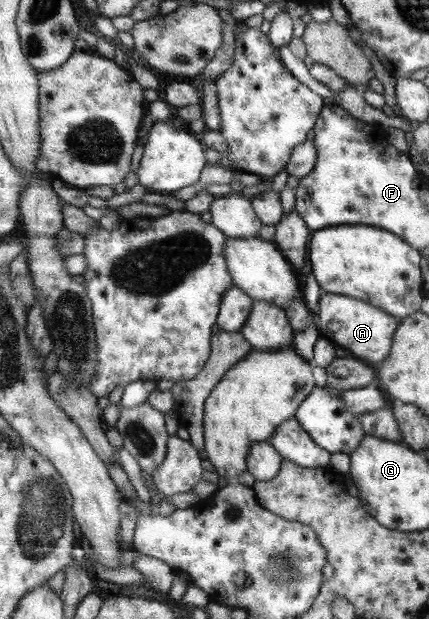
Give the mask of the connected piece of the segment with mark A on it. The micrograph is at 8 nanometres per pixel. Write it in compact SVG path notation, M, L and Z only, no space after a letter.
M323 293L319 299L314 324L321 337L344 348L349 356L360 361L380 362L391 350L390 344L394 340L392 336L395 336L399 319L359 299Z

